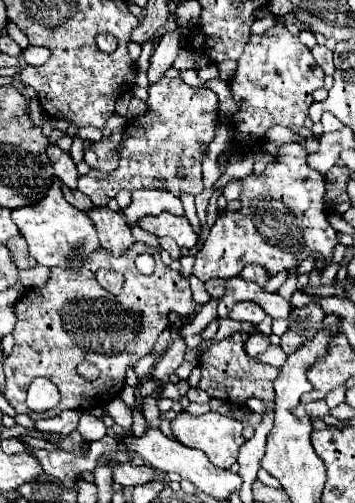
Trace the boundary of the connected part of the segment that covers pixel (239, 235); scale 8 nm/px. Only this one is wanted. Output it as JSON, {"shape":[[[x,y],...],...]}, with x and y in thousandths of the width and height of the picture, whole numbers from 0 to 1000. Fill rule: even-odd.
{"shape":[[[800,286],[783,294],[777,322],[761,322],[738,346],[704,342],[682,354],[682,414],[670,421],[625,421],[608,433],[569,497],[552,505],[546,549],[569,561],[592,553],[654,553],[693,525],[738,525],[772,549],[839,525],[839,501],[896,505],[896,537],[918,533],[918,513],[935,509],[952,485],[952,461],[918,437],[913,410],[913,350],[890,346],[862,326],[851,286]]]}

